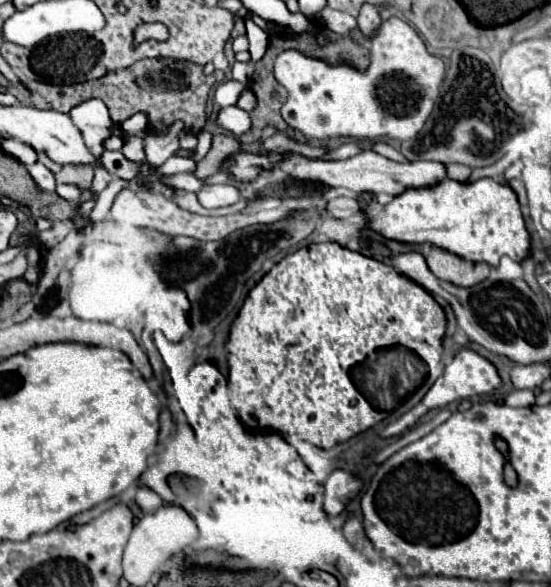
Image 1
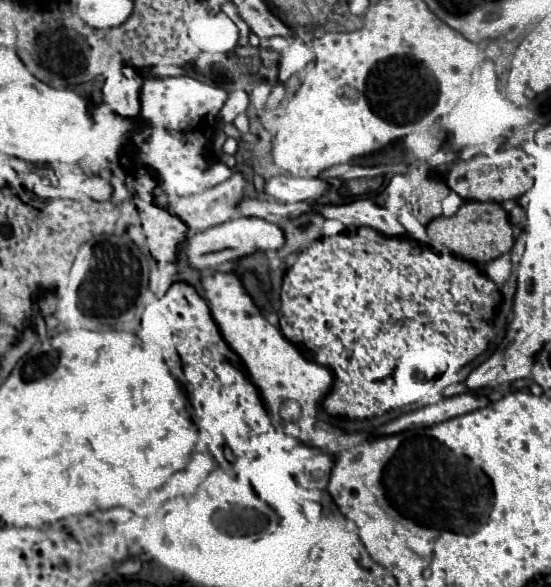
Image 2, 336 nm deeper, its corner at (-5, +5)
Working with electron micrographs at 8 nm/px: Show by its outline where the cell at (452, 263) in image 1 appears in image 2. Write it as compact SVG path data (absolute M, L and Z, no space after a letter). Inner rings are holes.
M464 202L454 216L438 216L428 226L428 238L434 248L446 248L450 254L462 256L466 260L474 260L478 264L486 264L492 258L512 250L514 246L514 228L508 220L508 212L496 202Z

